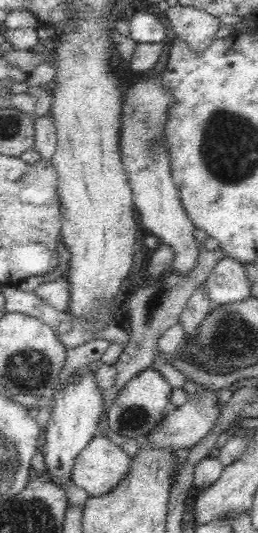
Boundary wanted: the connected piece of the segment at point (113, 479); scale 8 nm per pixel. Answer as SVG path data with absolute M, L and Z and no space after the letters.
M100 433L76 456L72 483L96 498L114 490L126 478L131 457L112 440Z

